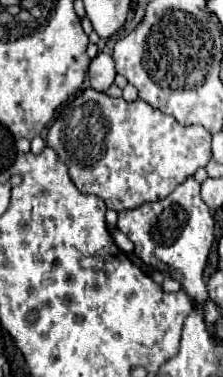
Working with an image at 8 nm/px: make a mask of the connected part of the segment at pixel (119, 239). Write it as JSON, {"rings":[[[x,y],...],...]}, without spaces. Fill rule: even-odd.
{"rings":[[[111,229],[111,237],[113,237],[115,245],[117,245],[121,251],[125,251],[125,253],[131,253],[131,251],[133,251],[131,241],[129,241],[129,239],[119,231],[119,229]]]}

